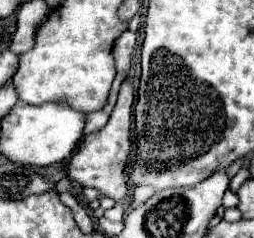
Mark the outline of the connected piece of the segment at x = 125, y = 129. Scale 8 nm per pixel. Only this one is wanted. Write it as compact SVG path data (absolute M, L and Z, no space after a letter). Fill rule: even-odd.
M129 80L121 84L119 90L119 100L117 106L109 118L109 122L103 126L103 130L93 132L81 140L77 150L73 152L69 160L69 178L79 182L81 186L91 186L101 192L101 196L109 196L117 202L127 200L129 188L127 188L127 162L129 154L133 150L133 140L131 140L131 114L133 114L133 100L135 100L135 90Z

